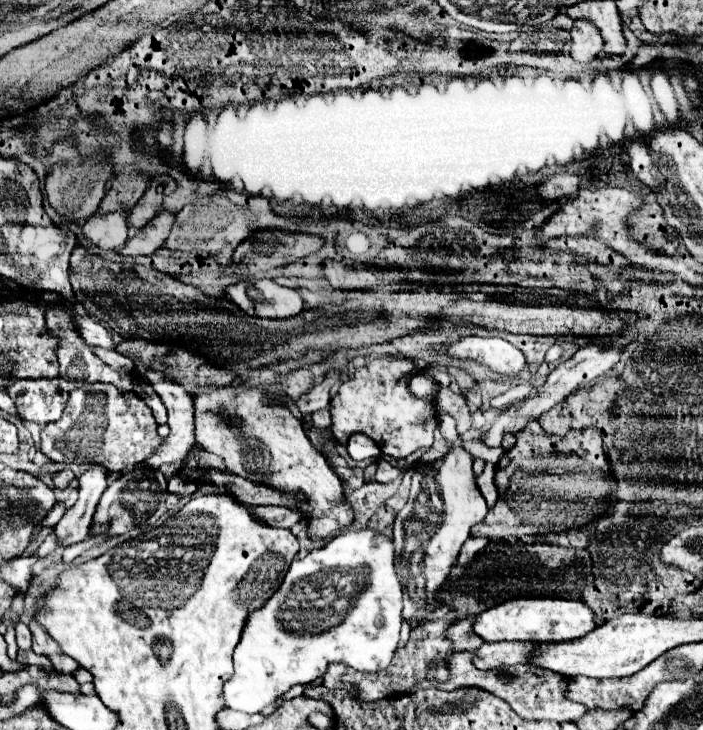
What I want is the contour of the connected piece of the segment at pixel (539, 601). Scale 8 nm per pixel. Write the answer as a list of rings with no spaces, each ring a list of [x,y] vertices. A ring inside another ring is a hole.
[[[512,598],[490,610],[484,610],[474,620],[474,632],[486,642],[530,640],[530,642],[566,642],[586,636],[596,628],[592,608],[582,600],[564,598]]]

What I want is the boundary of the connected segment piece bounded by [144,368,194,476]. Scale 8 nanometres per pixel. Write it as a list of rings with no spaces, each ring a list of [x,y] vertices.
[[[144,368],[144,376],[150,380],[152,388],[156,390],[156,394],[162,398],[164,406],[168,408],[168,426],[170,426],[170,434],[166,436],[166,440],[162,442],[162,446],[154,452],[154,456],[150,460],[146,460],[144,464],[148,464],[150,468],[162,470],[166,476],[172,476],[176,472],[176,464],[182,462],[182,458],[186,458],[186,454],[190,452],[190,446],[194,444],[194,400],[190,390],[186,390],[184,386],[180,386],[178,382],[170,380],[164,372],[160,370],[152,370],[152,368]]]

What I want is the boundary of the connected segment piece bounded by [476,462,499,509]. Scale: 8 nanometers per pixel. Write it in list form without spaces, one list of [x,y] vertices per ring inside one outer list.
[[[488,462],[484,468],[484,472],[476,477],[476,484],[481,494],[484,496],[488,508],[492,508],[499,498],[499,493],[495,487],[493,476],[496,466]]]

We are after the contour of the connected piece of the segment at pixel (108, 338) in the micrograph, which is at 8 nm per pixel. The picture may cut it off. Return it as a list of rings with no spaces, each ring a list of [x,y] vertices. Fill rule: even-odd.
[[[90,314],[76,316],[76,328],[82,330],[82,336],[90,346],[100,346],[100,348],[108,348],[108,350],[116,350],[116,346],[118,346],[114,342],[110,330],[104,328],[100,322],[96,322],[96,318]]]

